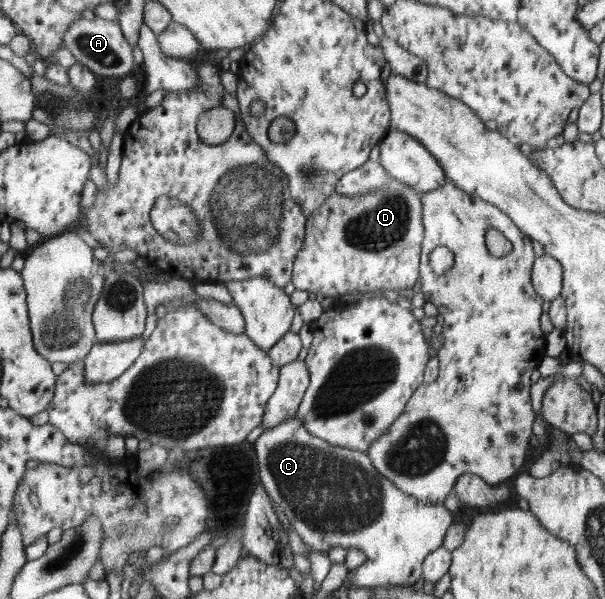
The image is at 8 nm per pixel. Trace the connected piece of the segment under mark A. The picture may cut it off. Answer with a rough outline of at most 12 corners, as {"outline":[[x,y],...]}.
{"outline":[[78,19],[65,48],[97,75],[138,67],[118,19]]}

